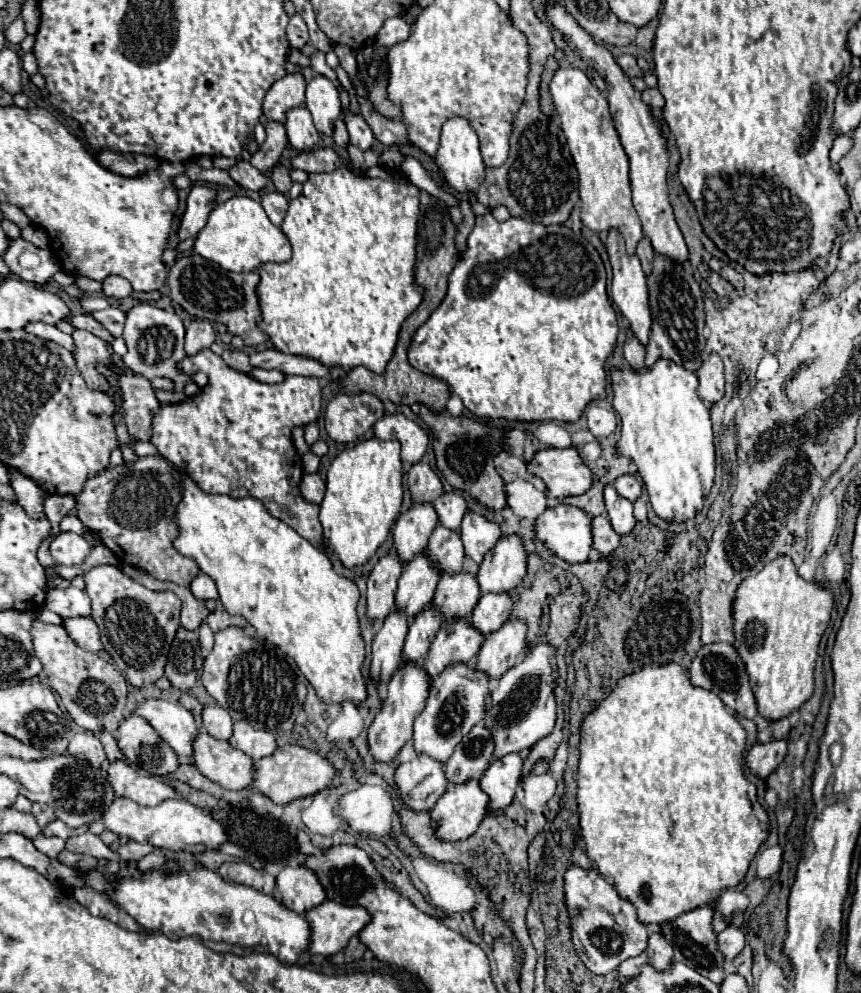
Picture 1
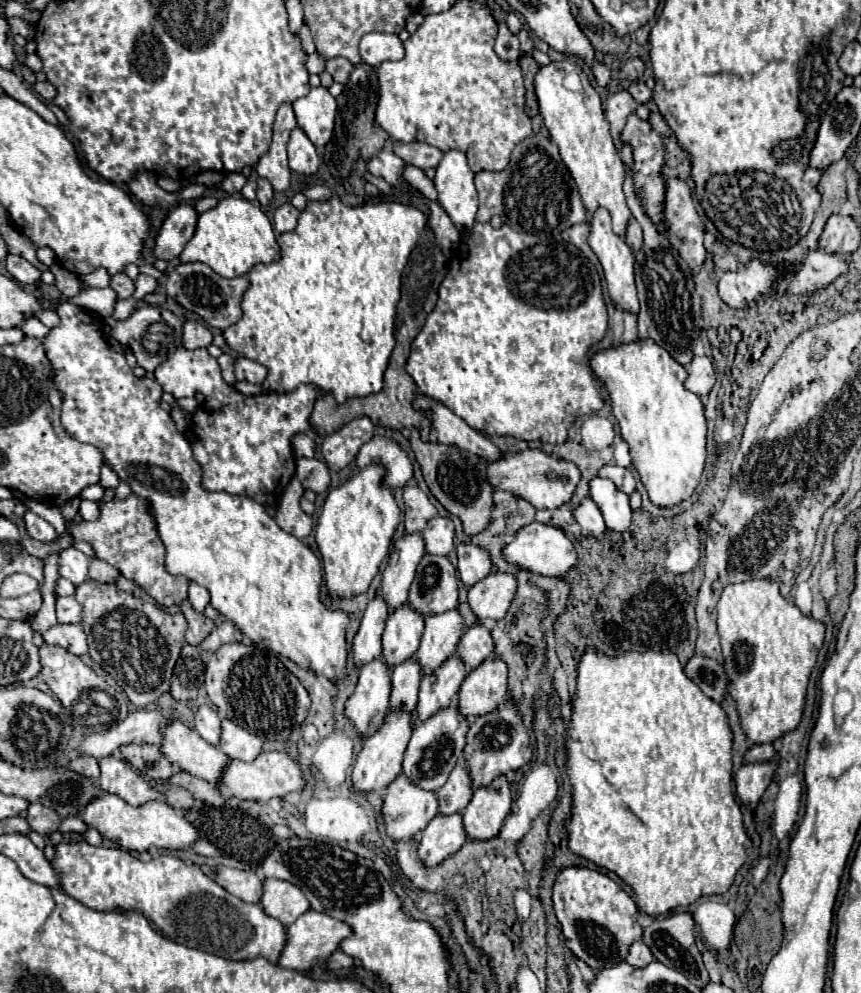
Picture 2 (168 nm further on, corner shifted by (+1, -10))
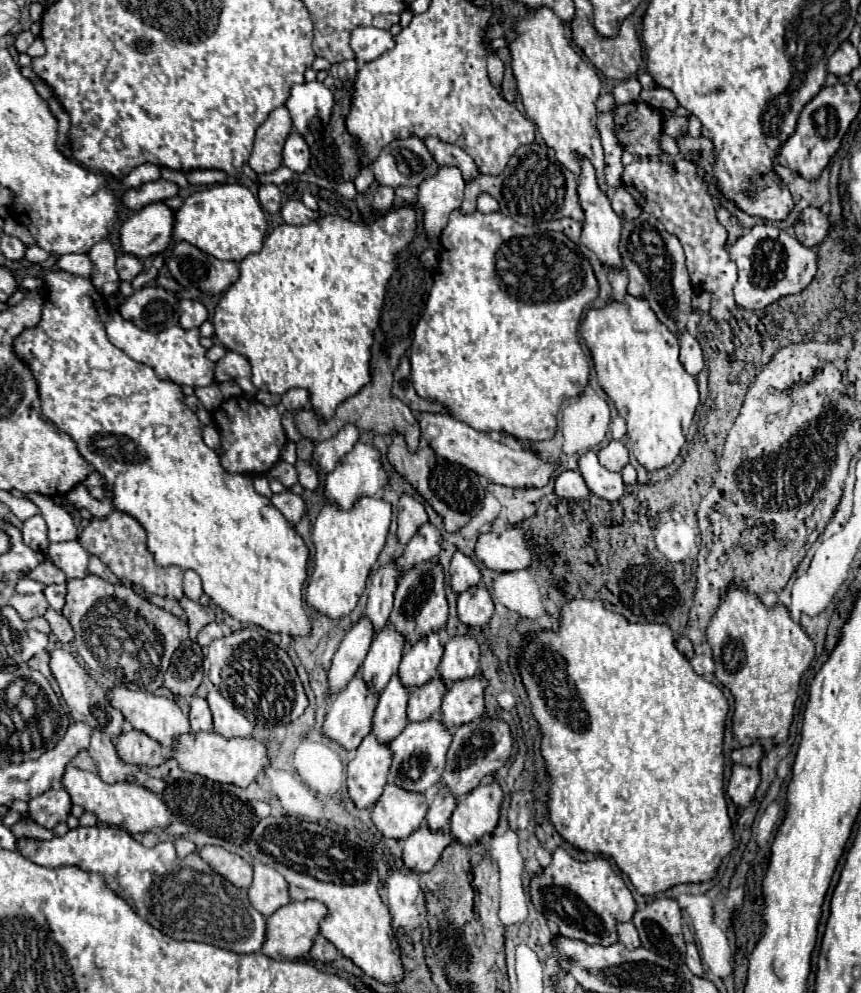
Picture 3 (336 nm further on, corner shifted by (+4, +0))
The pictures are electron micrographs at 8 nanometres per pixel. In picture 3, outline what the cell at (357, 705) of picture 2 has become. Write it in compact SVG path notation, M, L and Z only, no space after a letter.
M357 672L353 676L353 680L339 694L335 694L335 698L333 698L331 706L329 706L325 724L323 724L323 732L331 740L339 742L345 750L357 748L361 744L361 740L373 728L373 714L375 714L375 708L377 708L377 700L379 700L379 696L369 688L369 684L363 680L361 672Z

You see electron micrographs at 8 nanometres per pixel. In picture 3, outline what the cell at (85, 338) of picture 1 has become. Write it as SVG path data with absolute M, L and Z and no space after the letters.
M49 270L45 272L45 282L49 284L47 294L45 294L45 304L43 304L43 316L41 322L35 328L25 330L17 342L15 342L15 350L17 356L21 356L27 366L31 368L37 386L39 386L39 396L41 396L41 410L43 414L65 434L69 434L75 442L77 448L81 452L81 456L97 470L105 476L107 480L107 488L113 496L113 506L121 512L131 514L133 518L137 518L141 522L141 526L147 532L147 546L149 552L153 552L155 562L159 566L171 566L177 564L183 570L195 570L201 580L203 580L203 590L205 594L219 606L223 608L229 616L233 616L235 620L239 620L241 624L255 624L263 630L269 632L287 632L289 636L309 636L311 634L311 620L305 614L305 604L303 604L303 584L307 580L307 562L309 562L309 548L303 542L303 538L297 534L297 530L285 520L285 516L261 494L255 492L253 482L249 476L243 474L227 474L221 464L219 464L219 456L215 450L211 450L203 438L201 438L201 424L195 416L195 412L191 412L185 404L183 404L183 394L181 394L181 386L177 386L175 382L169 380L159 380L155 376L155 372L141 364L131 360L123 350L119 350L117 346L113 346L105 334L105 322L103 316L99 314L99 302L101 294L95 290L95 286L91 284L89 278L85 276L77 276L77 274L69 274L63 270Z

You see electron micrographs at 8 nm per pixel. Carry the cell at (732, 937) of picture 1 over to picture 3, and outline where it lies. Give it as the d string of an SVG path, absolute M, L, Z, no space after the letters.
M689 944L687 946L687 958L685 958L689 970L695 974L695 976L705 976L705 970L703 970L703 964L701 964L701 956L699 956L699 950L695 944Z

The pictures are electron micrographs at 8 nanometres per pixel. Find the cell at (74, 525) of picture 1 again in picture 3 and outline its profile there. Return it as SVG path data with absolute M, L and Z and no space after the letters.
M41 514L31 516L23 522L23 540L27 546L31 546L33 550L41 550L45 552L49 546L49 538L47 538L47 524L43 520Z

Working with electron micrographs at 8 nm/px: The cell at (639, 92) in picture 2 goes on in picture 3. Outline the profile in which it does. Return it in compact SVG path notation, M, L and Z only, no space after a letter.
M651 88L651 90L641 90L639 96L641 102L645 102L651 108L675 108L677 106L677 98L673 96L671 90L665 88Z

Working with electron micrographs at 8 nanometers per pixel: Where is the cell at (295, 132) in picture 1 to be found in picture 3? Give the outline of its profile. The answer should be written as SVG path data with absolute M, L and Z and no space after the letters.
M293 130L283 146L283 164L287 168L291 168L293 172L305 172L309 166L309 146L305 142L305 138L301 138L301 134L297 130Z

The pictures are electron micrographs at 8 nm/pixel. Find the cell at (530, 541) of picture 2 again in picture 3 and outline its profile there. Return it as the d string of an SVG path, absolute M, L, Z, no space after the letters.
M509 526L501 532L481 534L475 554L487 568L497 572L525 570L531 566L535 556L521 526Z

